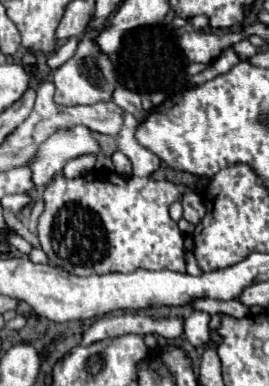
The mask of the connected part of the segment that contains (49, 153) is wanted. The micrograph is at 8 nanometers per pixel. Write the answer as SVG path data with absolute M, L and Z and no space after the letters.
M76 126L68 130L54 132L40 144L36 156L30 162L32 184L46 186L50 180L62 172L64 164L82 154L98 154L98 142L92 138L86 126Z

